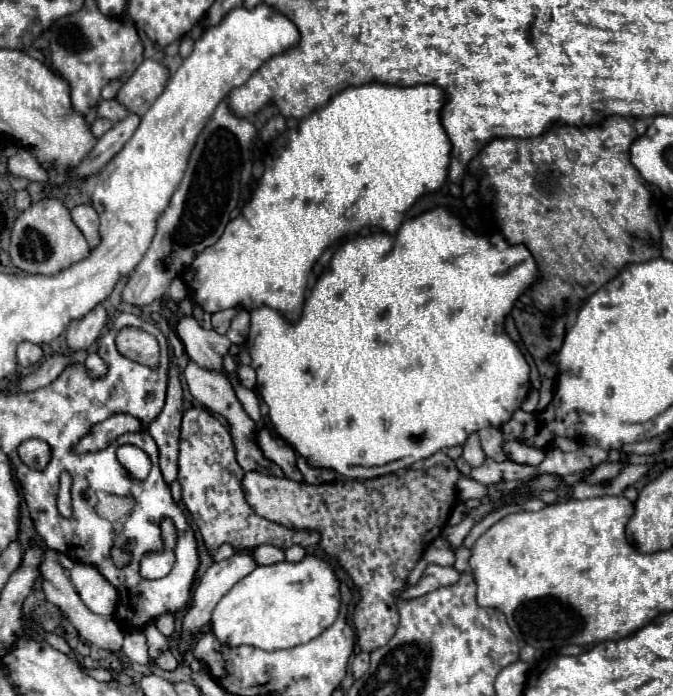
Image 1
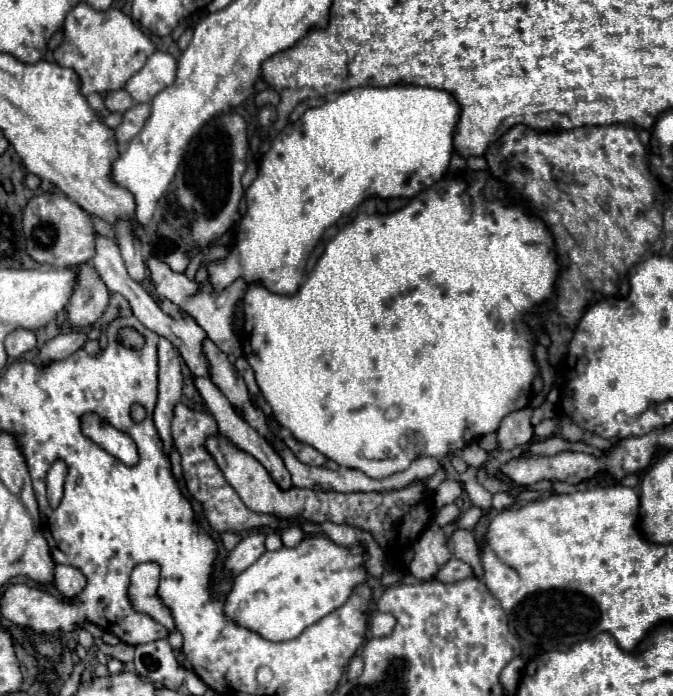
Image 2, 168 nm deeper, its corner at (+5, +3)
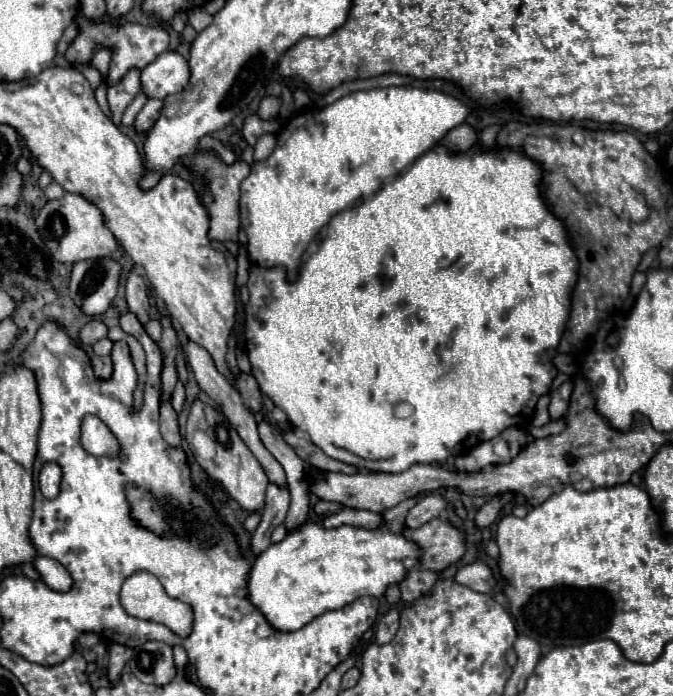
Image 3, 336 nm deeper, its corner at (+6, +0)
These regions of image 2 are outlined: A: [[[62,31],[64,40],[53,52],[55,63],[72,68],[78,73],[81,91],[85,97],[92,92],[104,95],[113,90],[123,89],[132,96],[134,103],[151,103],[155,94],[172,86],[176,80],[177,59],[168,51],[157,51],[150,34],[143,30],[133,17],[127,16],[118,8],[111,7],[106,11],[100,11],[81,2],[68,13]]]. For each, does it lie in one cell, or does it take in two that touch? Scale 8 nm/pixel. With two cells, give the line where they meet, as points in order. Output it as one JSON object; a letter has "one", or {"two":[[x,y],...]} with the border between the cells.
{"A":{"two":[[156,51],[145,60],[143,66],[123,88]]}}

